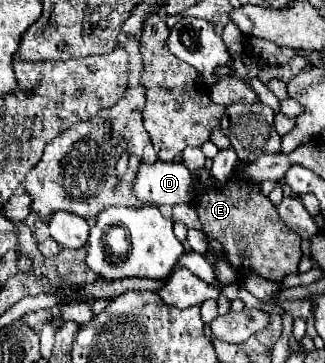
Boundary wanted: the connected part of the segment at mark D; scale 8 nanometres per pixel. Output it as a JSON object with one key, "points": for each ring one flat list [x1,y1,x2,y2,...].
{"points":[[140,161,132,193,140,203,156,207,174,207,192,201,194,179,184,163]]}

